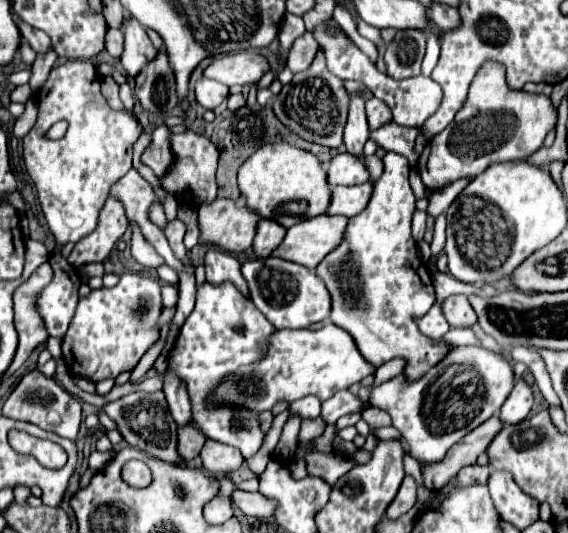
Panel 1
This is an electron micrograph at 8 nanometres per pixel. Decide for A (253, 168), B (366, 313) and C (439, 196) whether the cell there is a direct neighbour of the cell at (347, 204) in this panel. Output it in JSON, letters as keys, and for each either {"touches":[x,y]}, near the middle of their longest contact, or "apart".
{"A":{"touches":[329,200]},"B":{"touches":[366,204]},"C":"apart"}

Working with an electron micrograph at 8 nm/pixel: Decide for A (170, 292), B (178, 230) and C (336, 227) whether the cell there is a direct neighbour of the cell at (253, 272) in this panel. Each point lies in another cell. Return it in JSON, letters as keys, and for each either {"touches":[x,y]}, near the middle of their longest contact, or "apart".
{"A":"apart","B":"apart","C":{"touches":[293,262]}}

